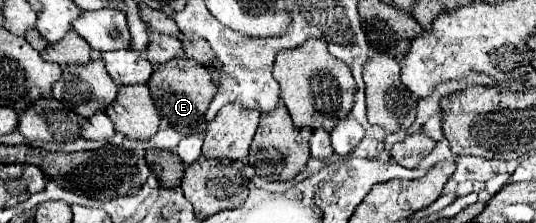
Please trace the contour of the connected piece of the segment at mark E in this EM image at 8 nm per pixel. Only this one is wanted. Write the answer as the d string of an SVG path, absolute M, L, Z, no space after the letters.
M179 57L177 61L157 65L153 71L153 79L149 79L149 89L159 115L173 127L169 131L175 131L181 137L203 133L203 129L207 127L205 111L211 99L217 95L217 87L213 85L211 75L203 65L187 57Z

